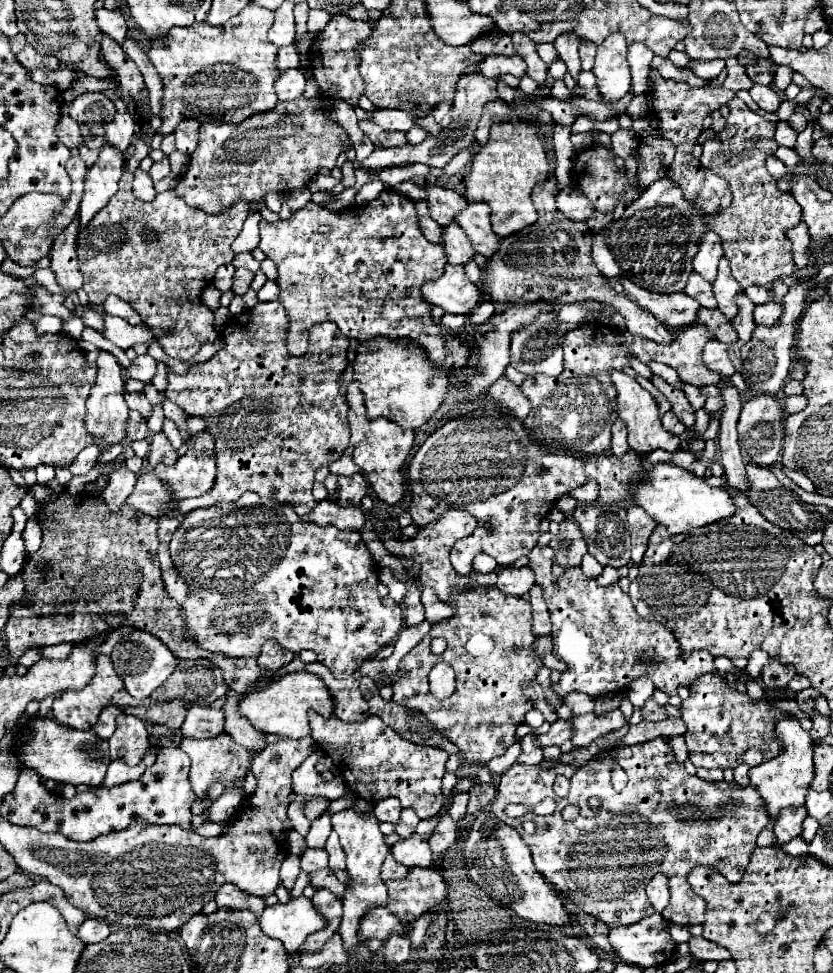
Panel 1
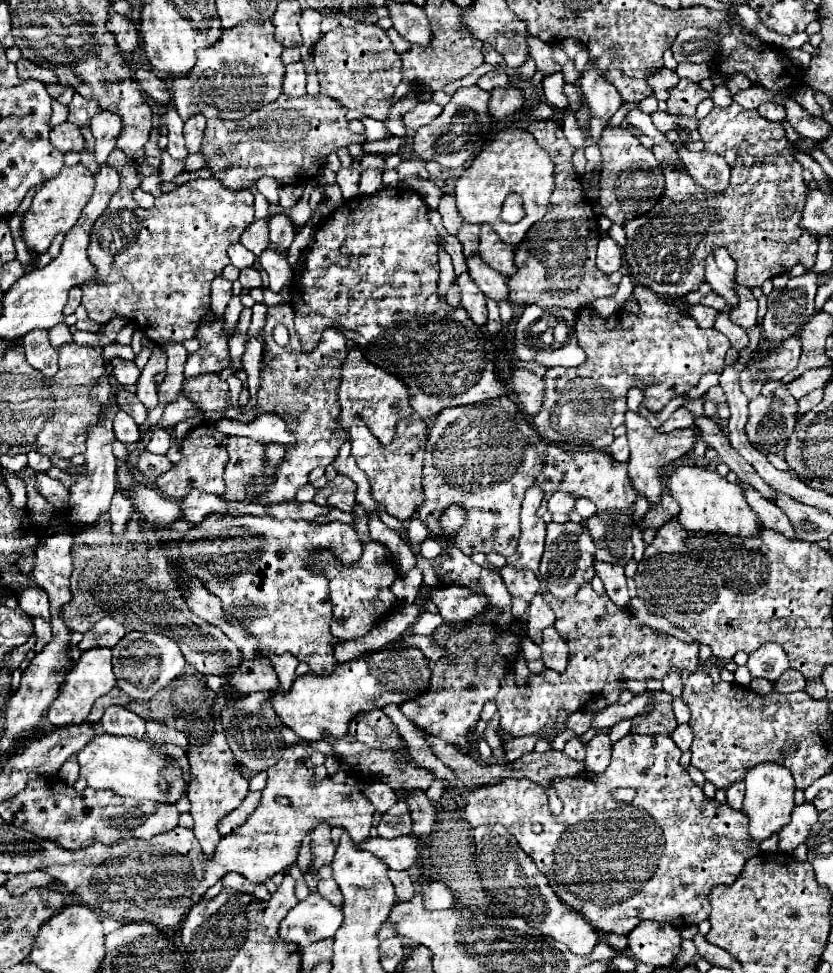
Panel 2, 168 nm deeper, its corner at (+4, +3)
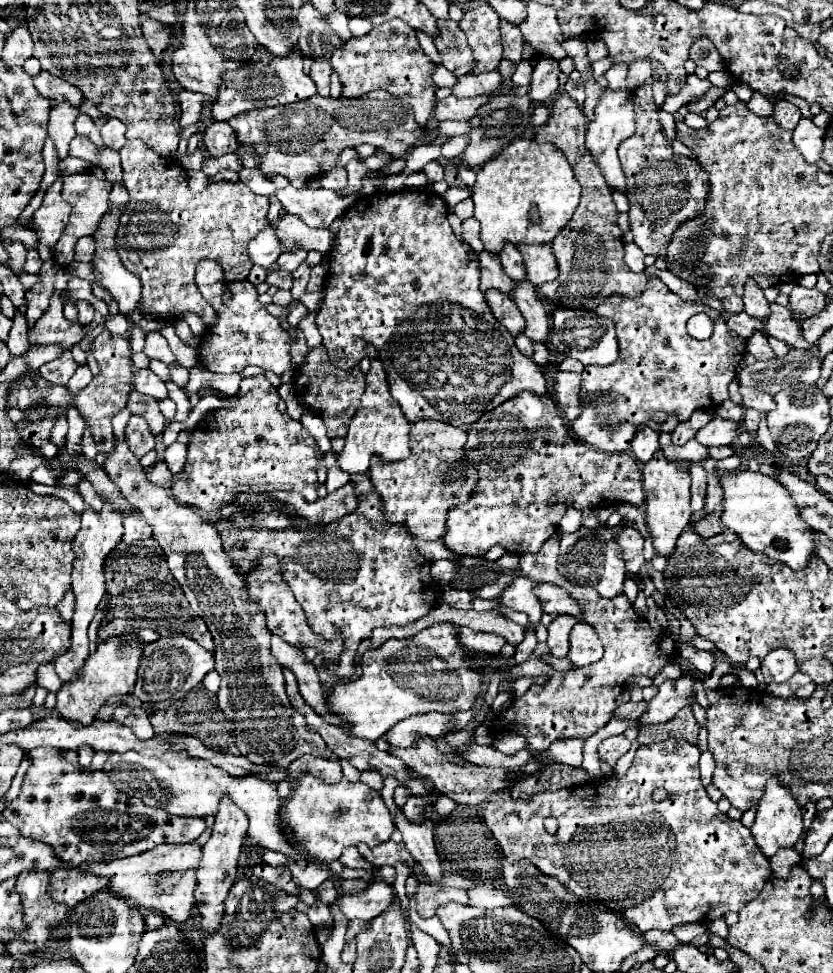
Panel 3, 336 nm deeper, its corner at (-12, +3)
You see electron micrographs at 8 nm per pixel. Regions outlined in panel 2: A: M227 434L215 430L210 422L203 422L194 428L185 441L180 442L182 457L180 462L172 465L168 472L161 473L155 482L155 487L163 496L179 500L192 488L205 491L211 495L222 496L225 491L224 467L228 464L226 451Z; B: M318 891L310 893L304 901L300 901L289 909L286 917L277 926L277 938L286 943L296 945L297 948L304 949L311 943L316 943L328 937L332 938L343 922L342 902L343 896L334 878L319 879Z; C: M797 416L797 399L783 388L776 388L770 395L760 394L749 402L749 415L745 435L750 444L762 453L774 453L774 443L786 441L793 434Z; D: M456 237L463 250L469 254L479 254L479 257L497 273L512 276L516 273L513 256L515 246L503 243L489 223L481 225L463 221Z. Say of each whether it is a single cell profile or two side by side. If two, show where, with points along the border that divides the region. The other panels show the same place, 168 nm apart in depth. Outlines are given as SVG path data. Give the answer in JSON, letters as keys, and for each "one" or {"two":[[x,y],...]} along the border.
{"A":"one","B":{"two":[[316,892],[333,904],[340,906]]},"C":"one","D":{"two":[[480,225],[477,244],[478,253]]}}

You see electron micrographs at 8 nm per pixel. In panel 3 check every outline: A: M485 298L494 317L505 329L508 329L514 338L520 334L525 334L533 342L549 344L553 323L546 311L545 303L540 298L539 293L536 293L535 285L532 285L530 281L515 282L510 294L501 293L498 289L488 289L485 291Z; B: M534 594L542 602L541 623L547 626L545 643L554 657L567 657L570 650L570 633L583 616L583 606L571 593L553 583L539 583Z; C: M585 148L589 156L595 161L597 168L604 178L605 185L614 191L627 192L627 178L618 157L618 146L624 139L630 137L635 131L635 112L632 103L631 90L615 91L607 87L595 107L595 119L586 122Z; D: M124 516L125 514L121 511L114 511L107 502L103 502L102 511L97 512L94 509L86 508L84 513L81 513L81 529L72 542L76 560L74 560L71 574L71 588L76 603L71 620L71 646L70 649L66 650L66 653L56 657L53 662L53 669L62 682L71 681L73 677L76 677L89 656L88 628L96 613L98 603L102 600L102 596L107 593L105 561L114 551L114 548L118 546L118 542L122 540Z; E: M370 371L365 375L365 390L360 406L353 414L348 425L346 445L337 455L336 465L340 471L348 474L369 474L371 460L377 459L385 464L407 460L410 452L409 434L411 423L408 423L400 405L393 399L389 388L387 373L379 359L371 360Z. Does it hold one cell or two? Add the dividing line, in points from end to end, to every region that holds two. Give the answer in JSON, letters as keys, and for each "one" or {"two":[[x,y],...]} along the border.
{"A":{"two":[[509,294],[524,319],[525,333]]},"B":{"two":[[577,620],[571,615],[559,615],[547,626]]},"C":"one","D":"one","E":"one"}

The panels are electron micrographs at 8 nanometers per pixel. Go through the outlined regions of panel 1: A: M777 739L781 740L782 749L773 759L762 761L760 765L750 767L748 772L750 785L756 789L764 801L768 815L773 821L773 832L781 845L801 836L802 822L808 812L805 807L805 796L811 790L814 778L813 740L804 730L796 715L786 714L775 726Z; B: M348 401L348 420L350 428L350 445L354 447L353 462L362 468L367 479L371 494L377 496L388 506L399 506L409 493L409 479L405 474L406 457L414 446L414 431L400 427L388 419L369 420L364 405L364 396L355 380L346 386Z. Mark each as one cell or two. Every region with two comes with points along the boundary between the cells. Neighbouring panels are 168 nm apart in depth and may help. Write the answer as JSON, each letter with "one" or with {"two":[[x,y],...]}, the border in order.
{"A":{"two":[[804,806],[786,807],[772,820]]},"B":"one"}

